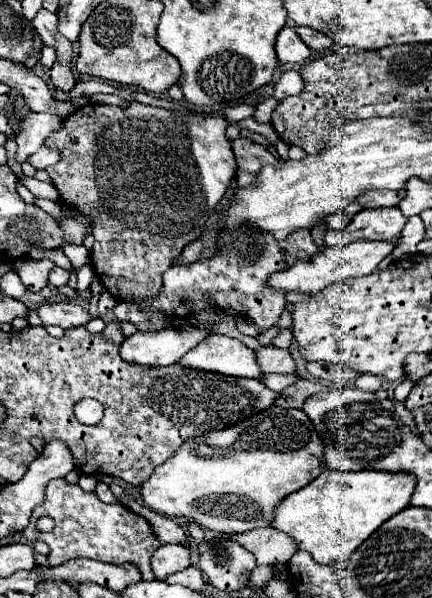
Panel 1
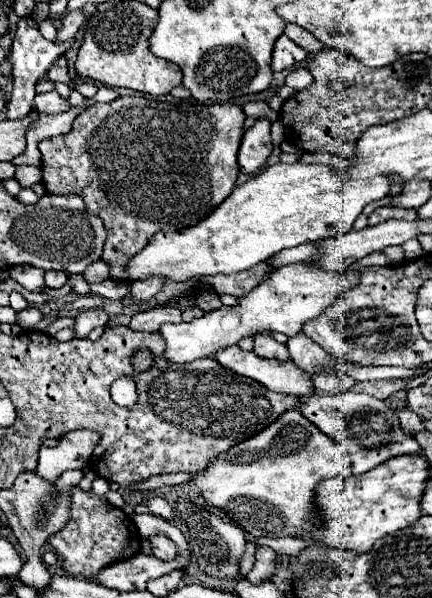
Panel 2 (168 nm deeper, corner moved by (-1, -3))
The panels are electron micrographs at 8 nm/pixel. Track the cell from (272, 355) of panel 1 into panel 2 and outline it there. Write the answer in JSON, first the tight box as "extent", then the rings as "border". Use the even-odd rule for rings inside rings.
{"extent":[253,334,289,360],"border":[[[261,334],[253,338],[253,352],[261,358],[275,358],[275,360],[289,360],[289,350],[285,344],[279,344],[273,336]]]}

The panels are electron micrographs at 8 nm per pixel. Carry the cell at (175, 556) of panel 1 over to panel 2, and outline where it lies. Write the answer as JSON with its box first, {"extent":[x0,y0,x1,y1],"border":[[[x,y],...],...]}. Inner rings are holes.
{"extent":[149,534,177,560],"border":[[[153,534],[149,536],[149,542],[151,542],[151,550],[153,550],[153,556],[157,556],[159,560],[173,560],[175,554],[177,554],[177,546],[163,534]]]}

